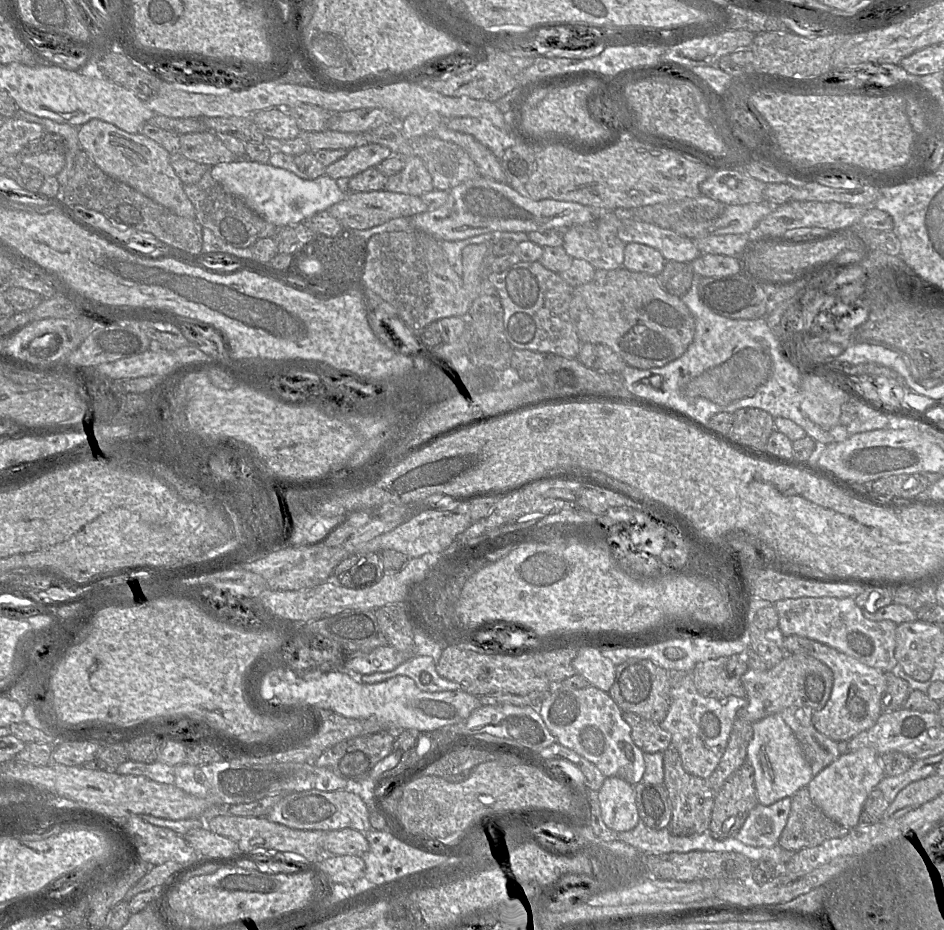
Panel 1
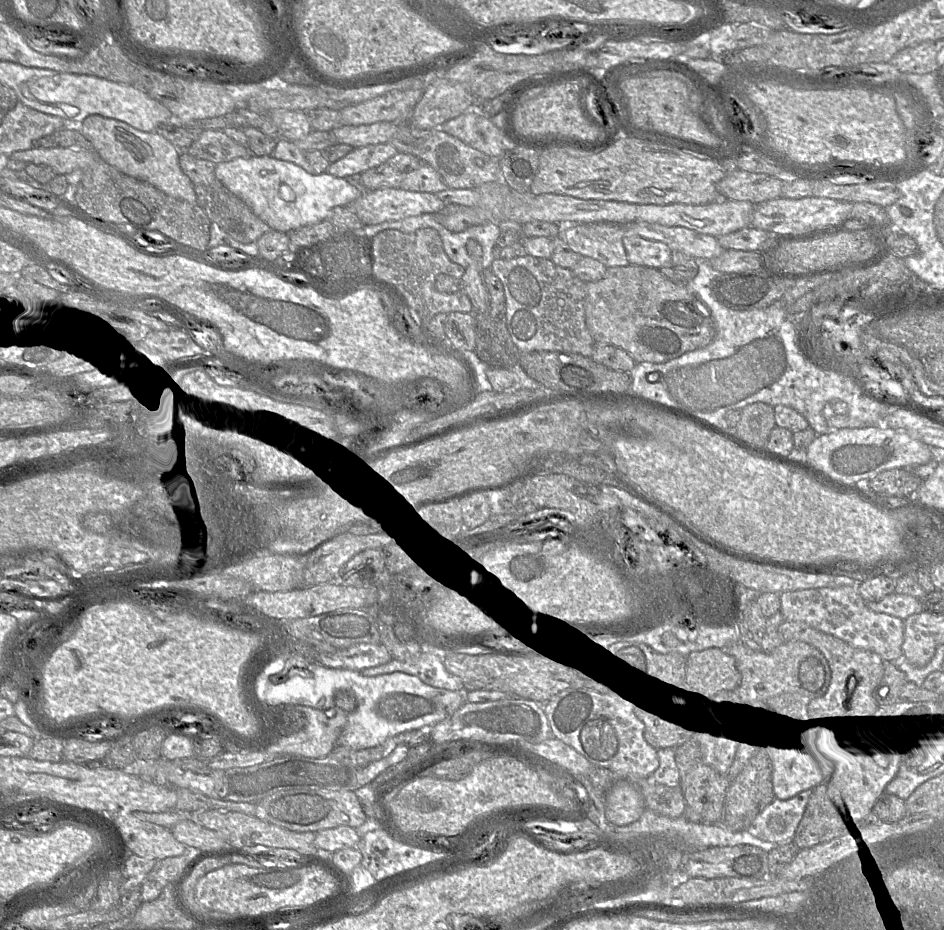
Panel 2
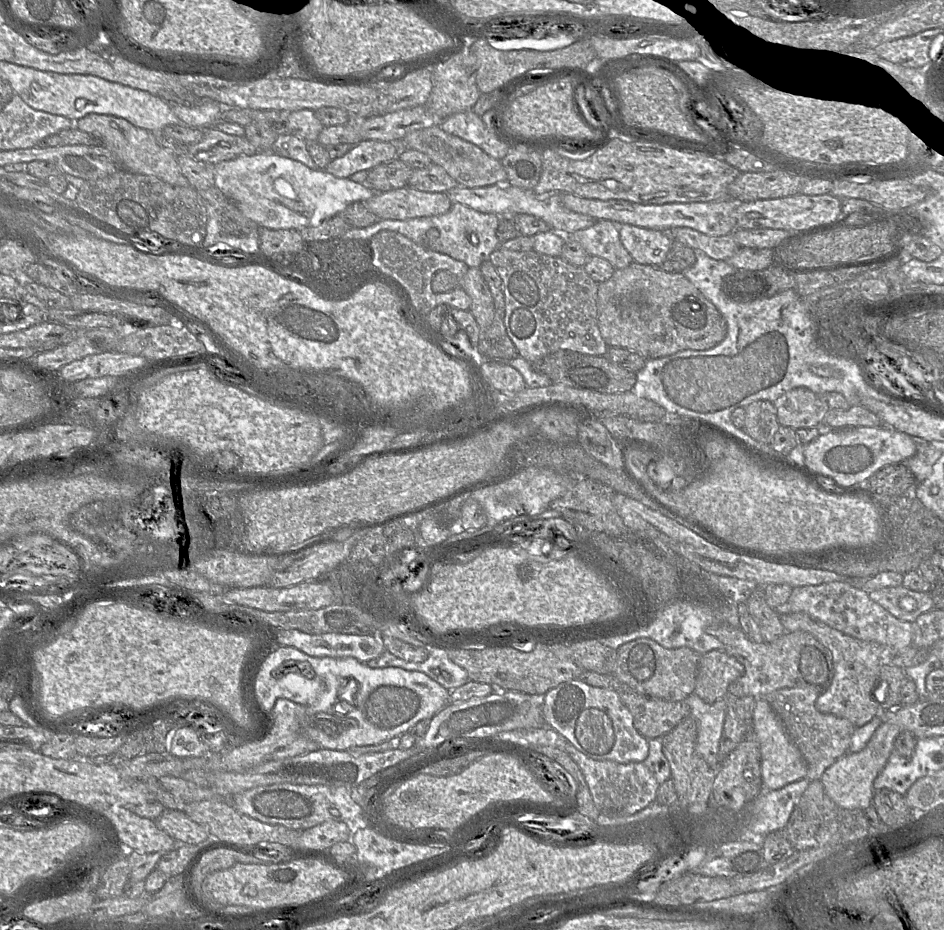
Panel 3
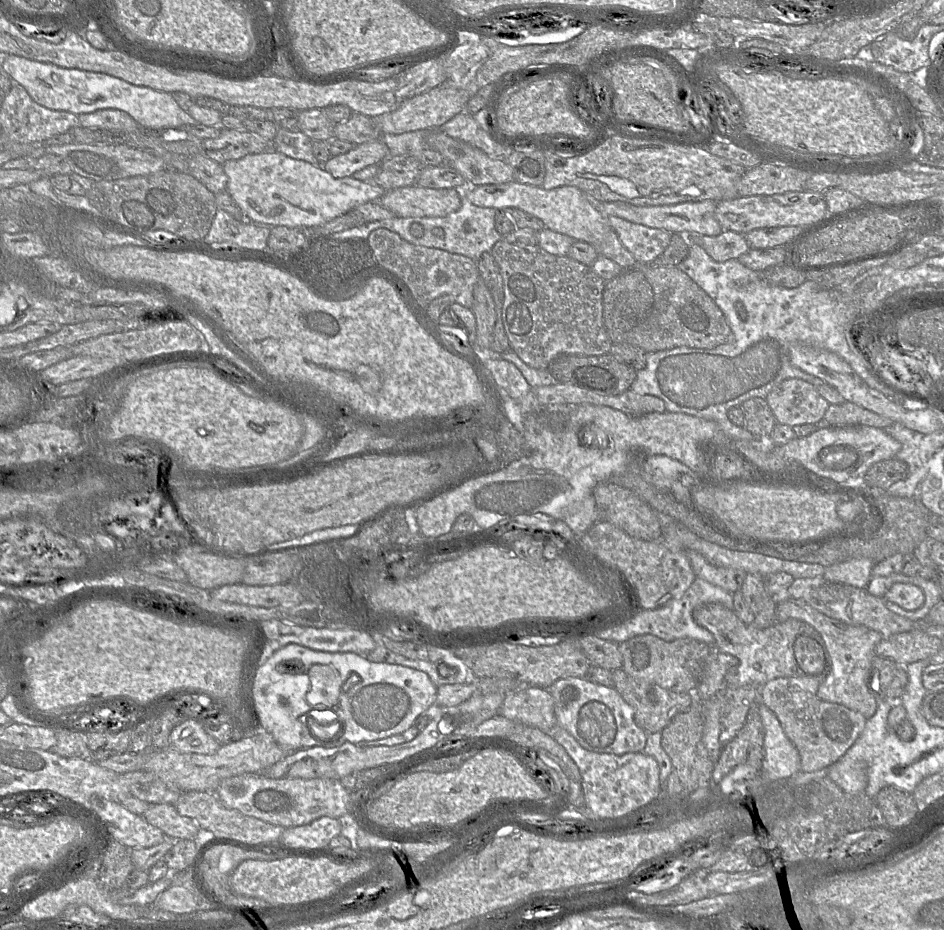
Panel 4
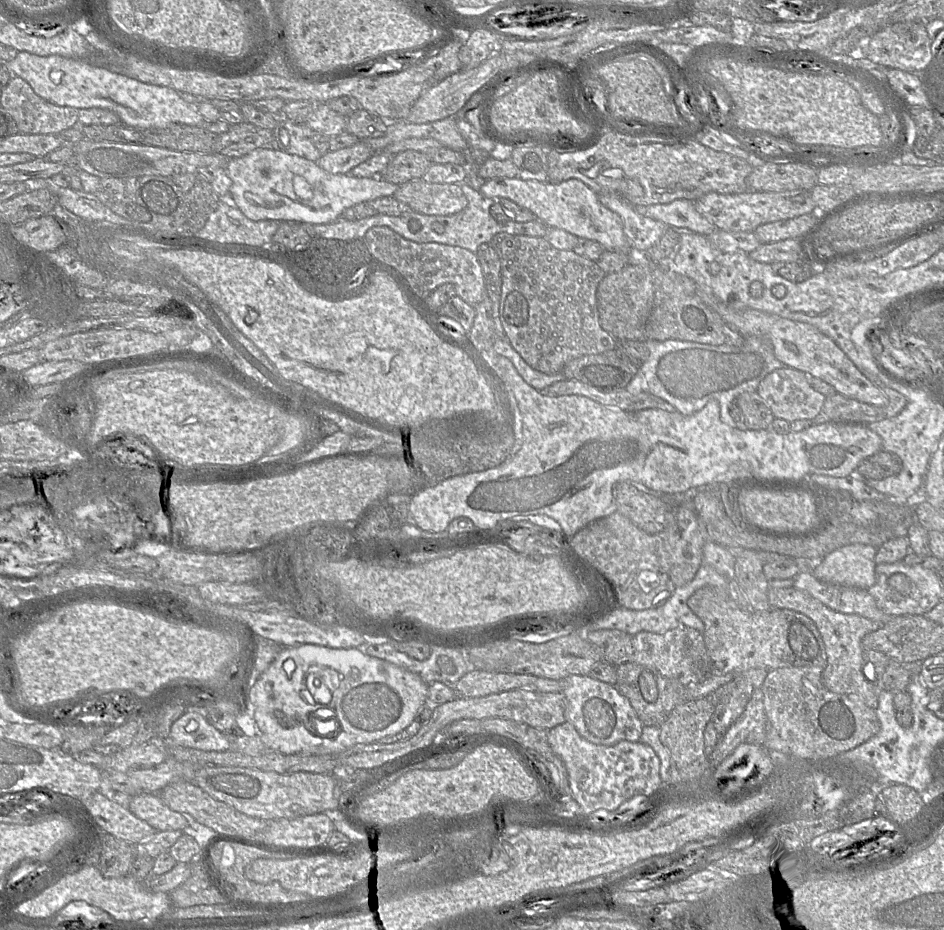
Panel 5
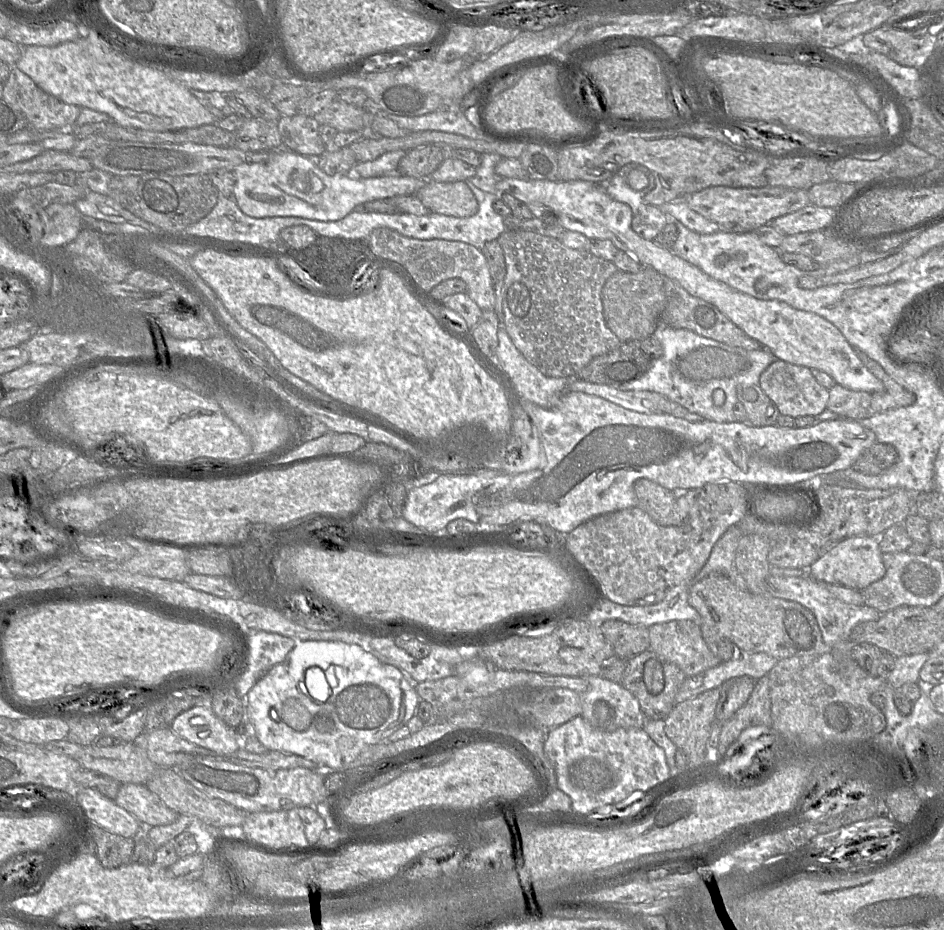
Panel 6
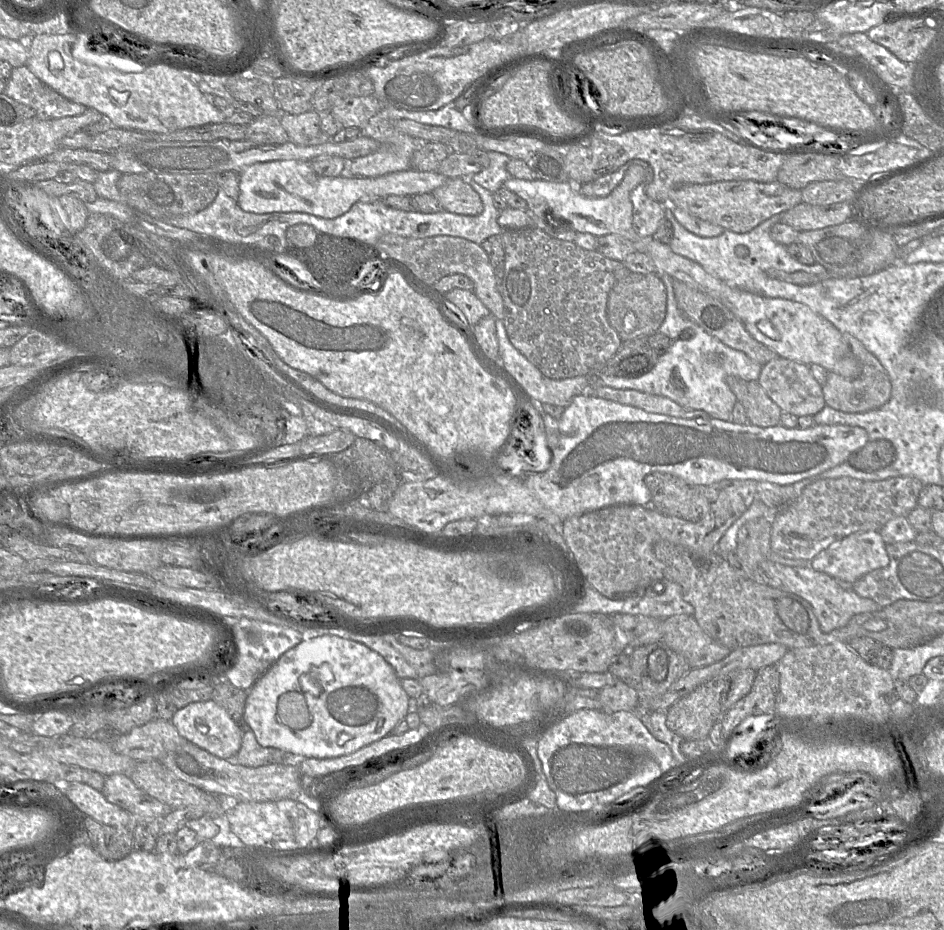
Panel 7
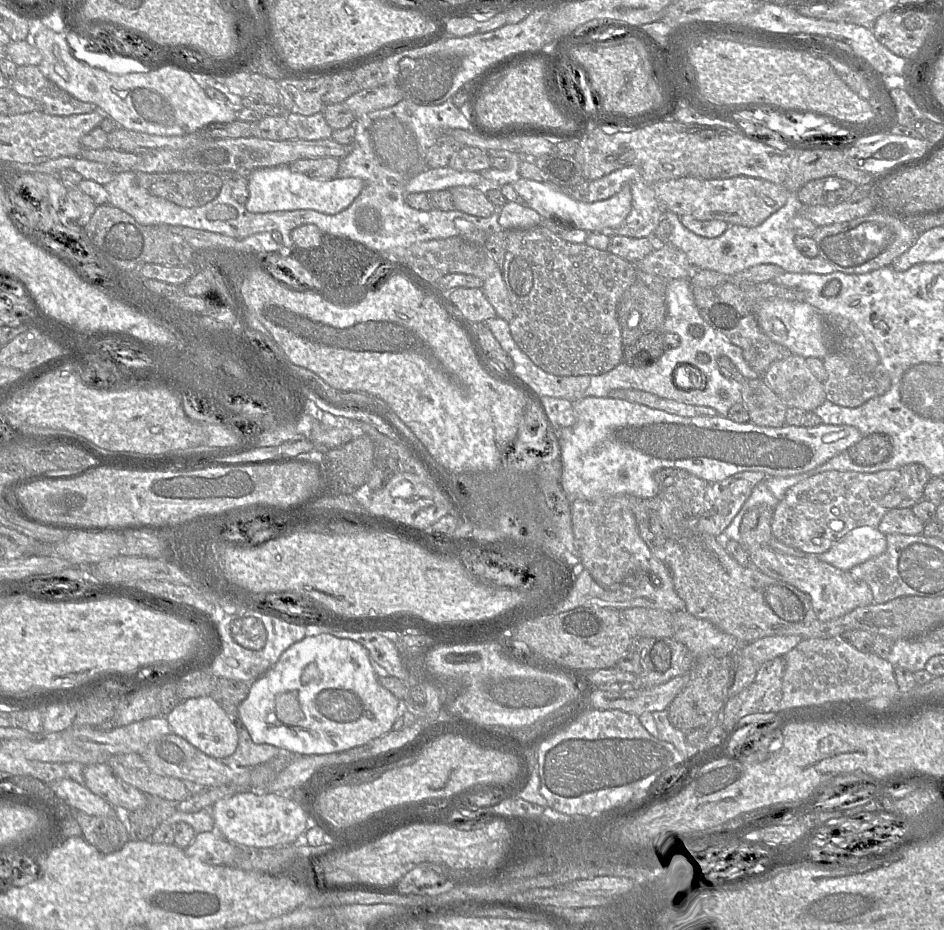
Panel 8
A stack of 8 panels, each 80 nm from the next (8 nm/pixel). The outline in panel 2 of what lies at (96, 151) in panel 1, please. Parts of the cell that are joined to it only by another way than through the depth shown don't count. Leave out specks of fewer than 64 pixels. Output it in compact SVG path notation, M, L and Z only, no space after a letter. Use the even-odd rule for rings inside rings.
M100 115L86 117L77 124L76 131L92 144L101 160L124 175L145 181L171 197L196 203L194 185L179 165L181 152L156 132L139 131L124 122Z

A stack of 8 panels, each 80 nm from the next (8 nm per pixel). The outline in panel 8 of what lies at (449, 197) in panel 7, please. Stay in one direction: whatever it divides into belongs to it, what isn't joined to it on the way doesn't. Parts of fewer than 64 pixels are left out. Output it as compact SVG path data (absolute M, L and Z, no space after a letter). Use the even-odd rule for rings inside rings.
M455 186L449 190L457 210L482 218L489 217L495 211L494 204L477 187Z

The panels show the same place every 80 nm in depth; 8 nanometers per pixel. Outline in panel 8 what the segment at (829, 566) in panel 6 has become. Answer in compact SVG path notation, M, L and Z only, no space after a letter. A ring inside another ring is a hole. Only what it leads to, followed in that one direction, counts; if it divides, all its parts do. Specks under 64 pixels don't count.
M861 526L851 530L818 557L842 571L850 571L885 551L886 535L878 528Z

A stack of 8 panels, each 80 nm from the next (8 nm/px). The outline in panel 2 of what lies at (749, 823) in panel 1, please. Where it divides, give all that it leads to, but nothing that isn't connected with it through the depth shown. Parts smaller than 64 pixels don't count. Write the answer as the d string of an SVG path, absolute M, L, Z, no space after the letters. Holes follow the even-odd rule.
M805 790L787 799L775 799L764 806L745 829L765 842L784 845L792 838L813 790Z

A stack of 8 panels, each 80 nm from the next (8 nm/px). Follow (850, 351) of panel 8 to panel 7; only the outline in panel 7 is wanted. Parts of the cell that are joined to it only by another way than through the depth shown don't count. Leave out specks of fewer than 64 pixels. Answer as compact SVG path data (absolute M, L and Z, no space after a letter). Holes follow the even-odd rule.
M844 334L854 356L863 365L862 373L853 379L845 378L834 372L828 372L828 379L823 386L826 405L835 410L848 413L863 413L883 406L891 397L892 385L889 376L880 361L851 334Z

